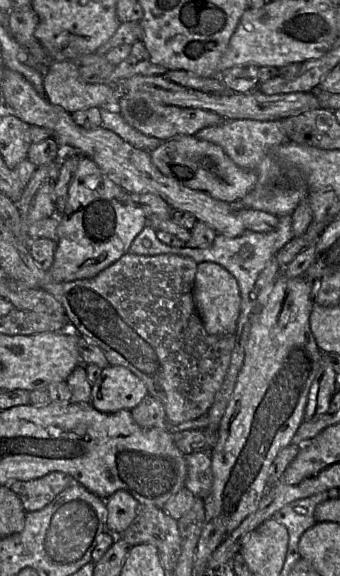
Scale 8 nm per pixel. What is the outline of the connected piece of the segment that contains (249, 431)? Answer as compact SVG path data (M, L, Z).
M281 273L266 304L251 317L243 365L220 424L217 444L212 450L213 484L210 494L205 498L207 521L223 528L226 535L231 534L258 509L268 489L269 470L273 461L281 449L291 444L304 422L308 395L322 354L310 329L310 313L314 304L311 283L304 276L289 278Z

